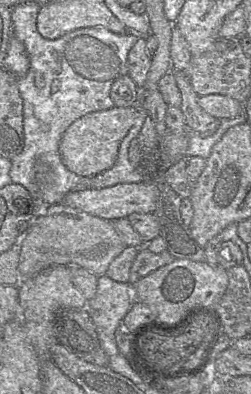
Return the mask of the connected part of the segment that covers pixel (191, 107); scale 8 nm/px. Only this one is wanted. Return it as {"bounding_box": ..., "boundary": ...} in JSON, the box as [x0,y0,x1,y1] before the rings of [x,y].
{"bounding_box":[174,71,220,136],"boundary":[[[174,71],[174,78],[181,95],[180,109],[185,118],[186,128],[201,136],[213,135],[220,125],[220,119],[209,115],[200,107],[199,96],[194,91],[187,73]]]}

